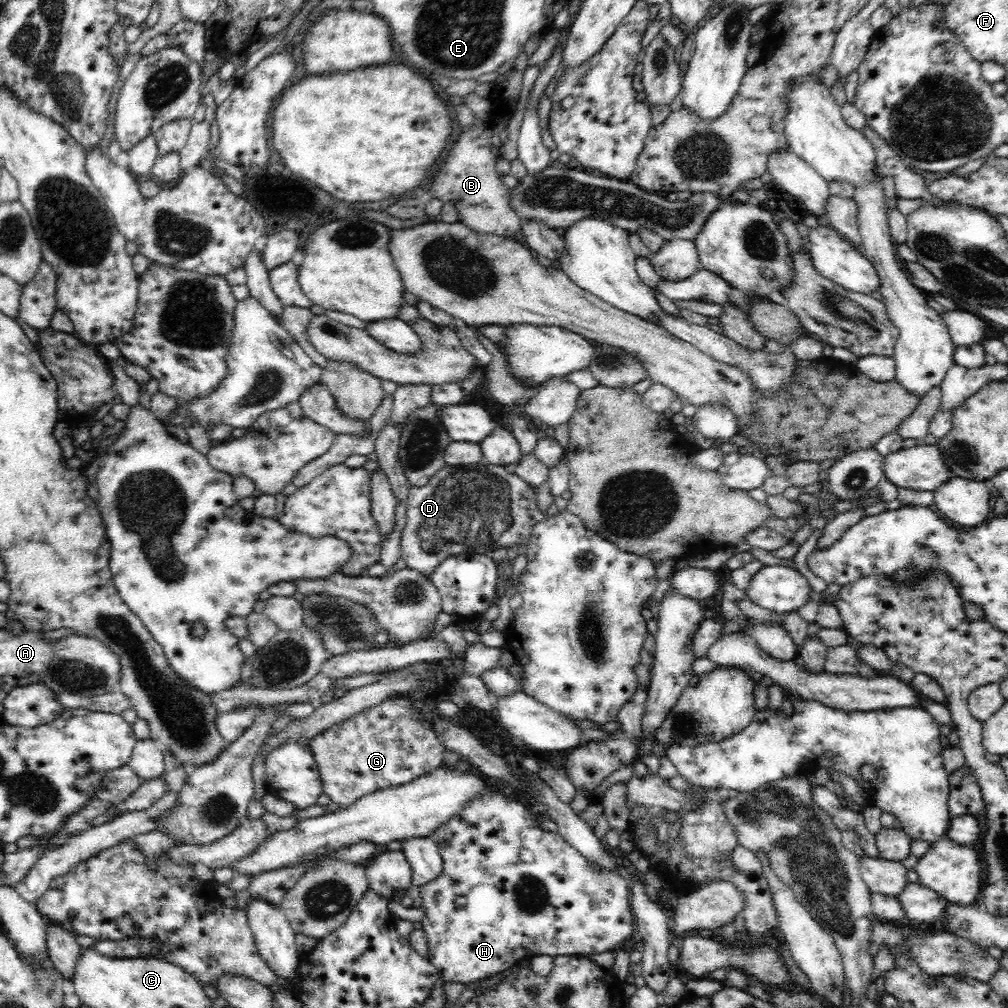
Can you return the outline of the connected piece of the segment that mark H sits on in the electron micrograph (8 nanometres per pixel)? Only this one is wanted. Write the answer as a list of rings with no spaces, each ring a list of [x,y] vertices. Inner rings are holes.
[[[491,790],[489,793],[475,798],[465,804],[463,811],[459,815],[453,816],[447,823],[439,826],[433,832],[433,839],[437,841],[440,854],[443,858],[443,871],[441,875],[433,880],[418,887],[418,894],[422,898],[421,907],[424,916],[420,920],[422,930],[428,941],[428,953],[426,955],[429,964],[436,970],[437,977],[442,979],[446,986],[448,983],[466,985],[481,979],[486,979],[491,975],[506,971],[516,962],[523,959],[534,958],[535,956],[548,955],[558,957],[567,955],[568,957],[579,956],[581,954],[595,955],[601,952],[611,951],[617,944],[631,936],[635,927],[635,919],[630,910],[630,891],[628,880],[624,879],[618,871],[608,871],[596,867],[588,862],[582,855],[576,852],[557,832],[547,831],[538,827],[534,823],[534,816],[528,811],[528,807],[522,805],[518,799],[506,796],[504,792]],[[520,850],[530,850],[534,854],[533,862],[523,862],[520,859]]]

